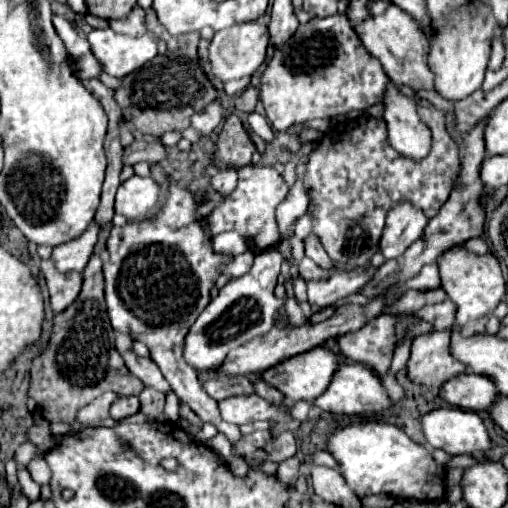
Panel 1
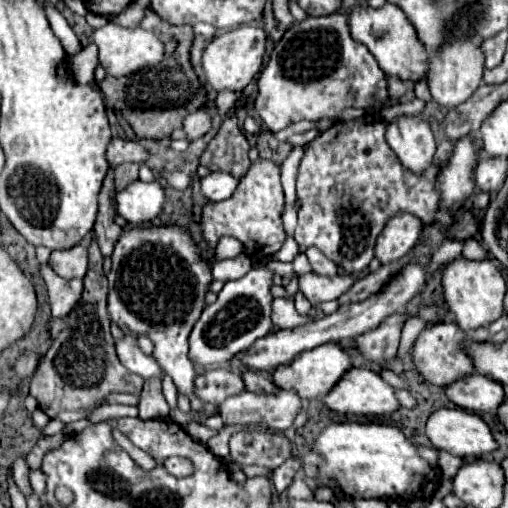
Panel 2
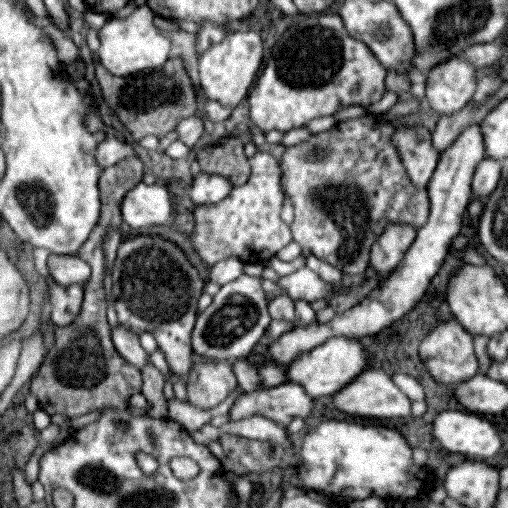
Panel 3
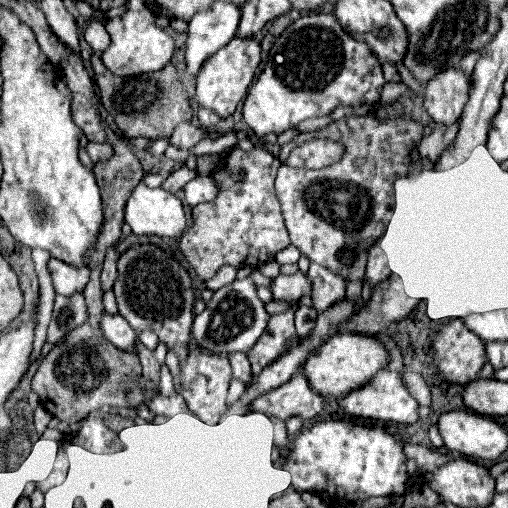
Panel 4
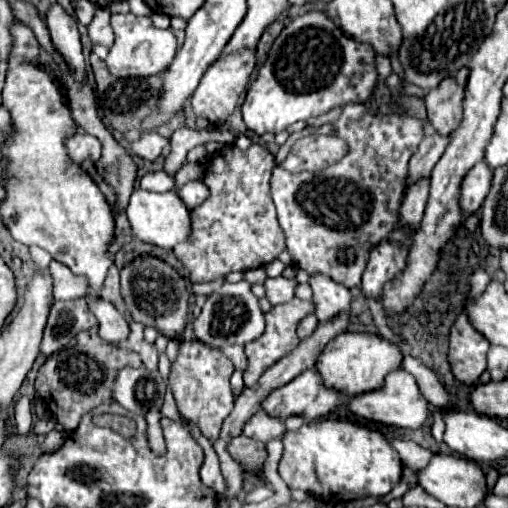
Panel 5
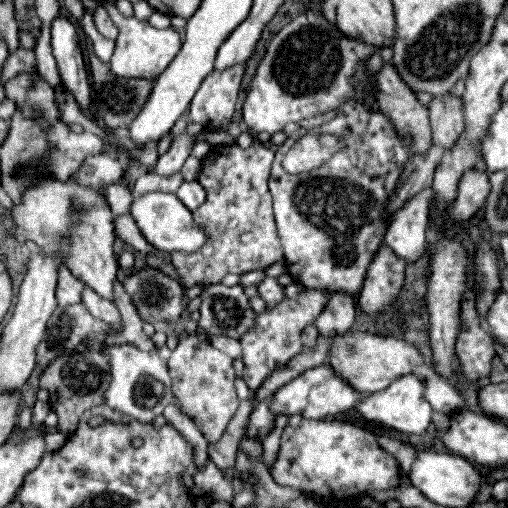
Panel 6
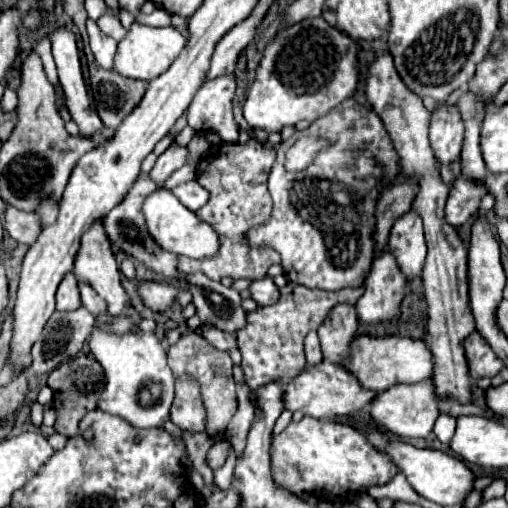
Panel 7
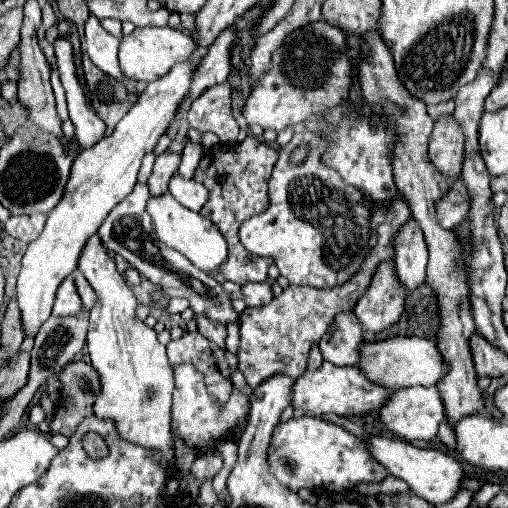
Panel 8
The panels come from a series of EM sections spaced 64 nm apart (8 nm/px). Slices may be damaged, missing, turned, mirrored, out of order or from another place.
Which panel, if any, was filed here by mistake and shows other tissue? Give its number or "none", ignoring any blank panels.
none

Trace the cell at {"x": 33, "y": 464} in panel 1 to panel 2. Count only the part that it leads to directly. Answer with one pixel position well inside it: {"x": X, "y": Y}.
{"x": 38, "y": 479}

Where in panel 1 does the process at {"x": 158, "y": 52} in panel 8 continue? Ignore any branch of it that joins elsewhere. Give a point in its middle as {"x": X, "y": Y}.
{"x": 120, "y": 56}

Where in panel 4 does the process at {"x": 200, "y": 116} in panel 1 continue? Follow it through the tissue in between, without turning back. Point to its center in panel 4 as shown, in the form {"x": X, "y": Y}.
{"x": 188, "y": 136}

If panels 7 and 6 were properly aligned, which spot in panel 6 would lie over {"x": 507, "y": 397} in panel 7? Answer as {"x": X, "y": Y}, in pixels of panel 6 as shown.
{"x": 507, "y": 397}

